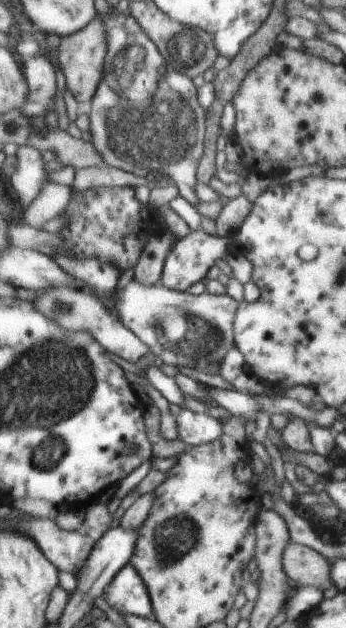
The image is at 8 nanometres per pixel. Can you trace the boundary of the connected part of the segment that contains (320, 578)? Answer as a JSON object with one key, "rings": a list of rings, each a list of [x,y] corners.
{"rings":[[[290,542],[281,555],[282,569],[294,588],[312,585],[321,591],[330,587],[330,562],[309,546]]]}

